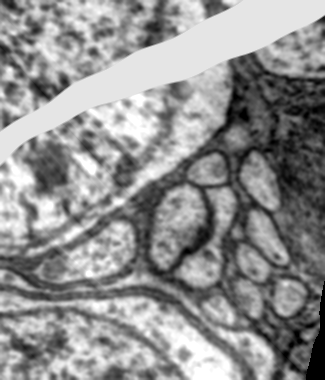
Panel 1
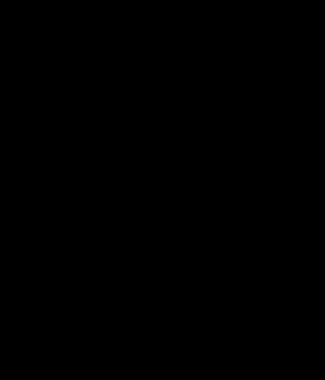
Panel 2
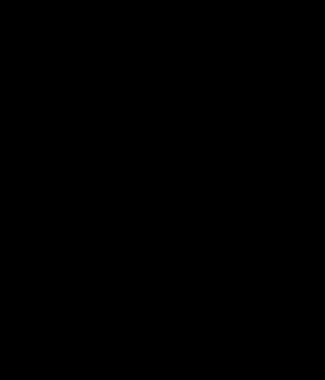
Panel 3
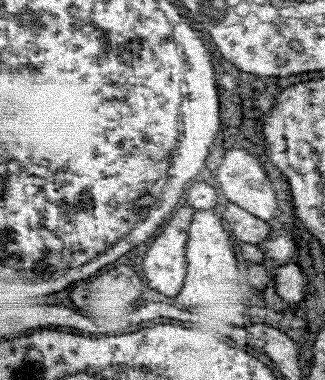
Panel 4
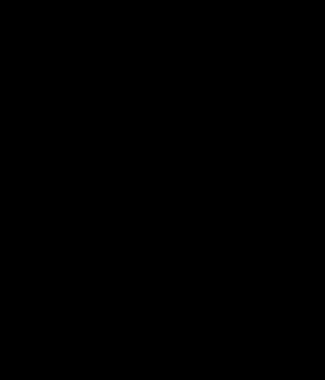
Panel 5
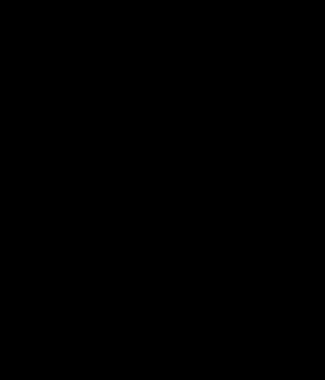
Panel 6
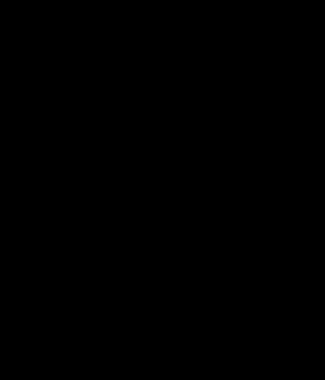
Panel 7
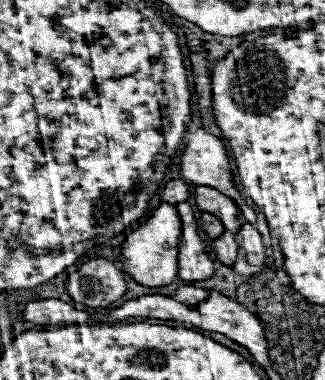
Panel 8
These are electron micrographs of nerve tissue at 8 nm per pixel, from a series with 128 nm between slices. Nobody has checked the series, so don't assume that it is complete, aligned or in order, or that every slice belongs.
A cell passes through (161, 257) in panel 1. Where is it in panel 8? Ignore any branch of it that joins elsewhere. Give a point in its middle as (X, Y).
(150, 256)

